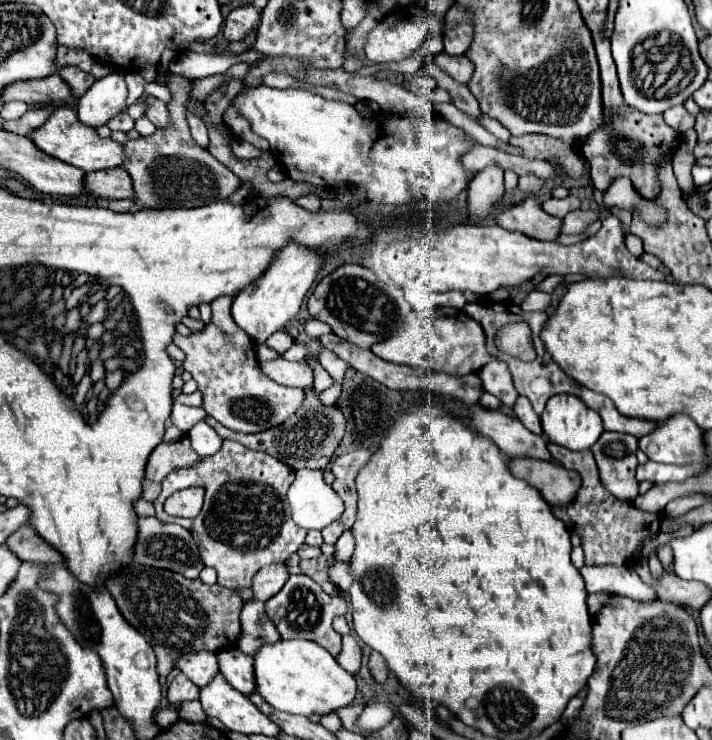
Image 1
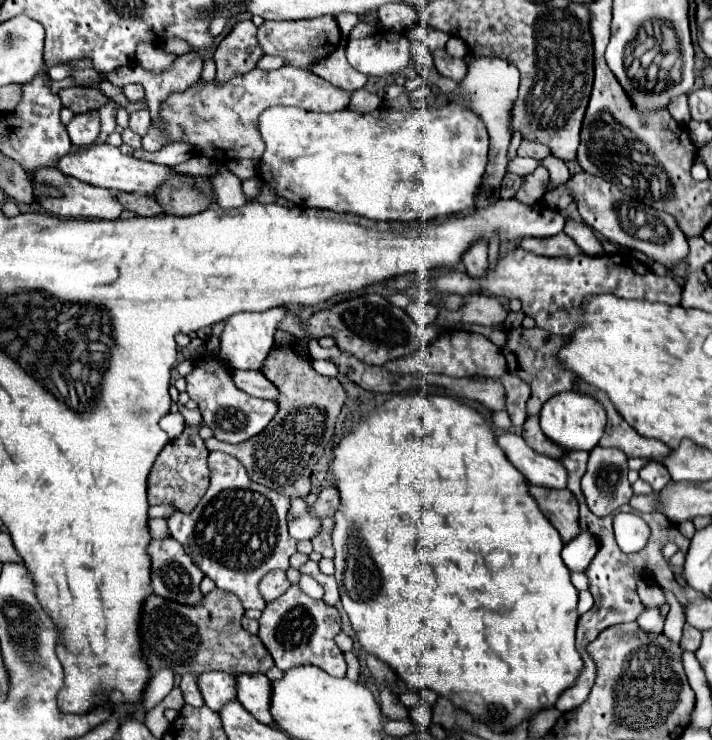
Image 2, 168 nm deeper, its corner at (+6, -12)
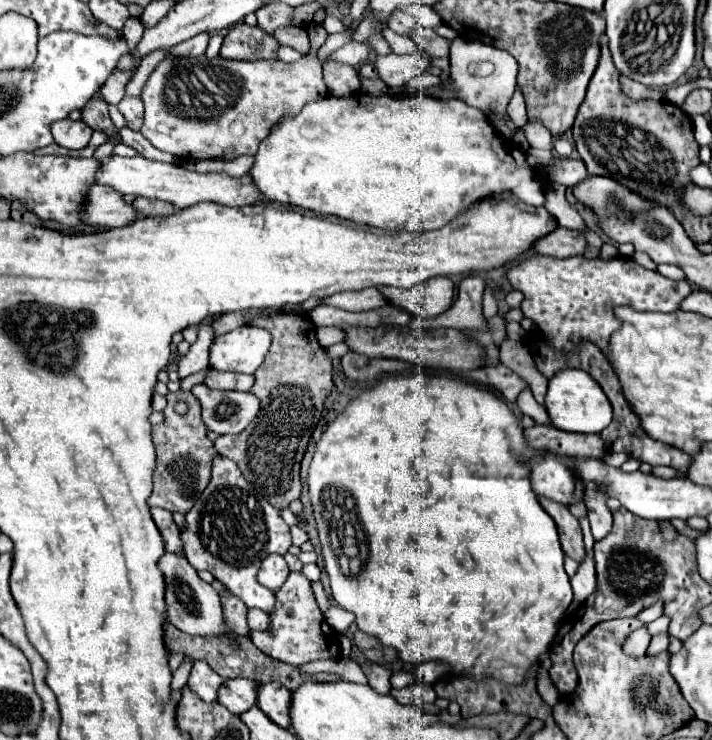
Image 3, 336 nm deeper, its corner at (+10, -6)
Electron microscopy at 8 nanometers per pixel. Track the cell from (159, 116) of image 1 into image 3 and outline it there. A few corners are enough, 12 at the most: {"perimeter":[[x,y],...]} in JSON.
{"perimeter":[[124,98],[118,110],[128,128],[140,130],[144,104],[140,98]]}

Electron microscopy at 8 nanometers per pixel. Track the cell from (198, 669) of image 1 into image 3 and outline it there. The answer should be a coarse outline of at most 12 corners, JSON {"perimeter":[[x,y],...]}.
{"perimeter":[[230,678],[218,702],[242,714],[256,702],[256,682]]}

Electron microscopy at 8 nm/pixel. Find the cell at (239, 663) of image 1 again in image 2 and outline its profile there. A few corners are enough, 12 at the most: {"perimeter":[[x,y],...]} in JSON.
{"perimeter":[[238,676],[238,702],[262,724],[270,714],[272,682]]}

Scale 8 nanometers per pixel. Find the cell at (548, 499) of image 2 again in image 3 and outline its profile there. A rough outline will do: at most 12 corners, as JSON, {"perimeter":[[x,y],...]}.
{"perimeter":[[538,502],[556,522],[564,554],[582,562],[580,522],[560,502]]}

